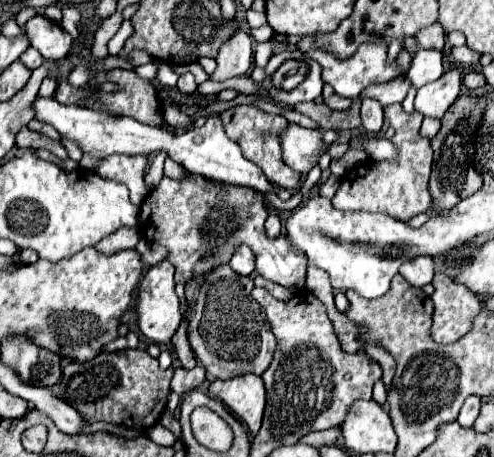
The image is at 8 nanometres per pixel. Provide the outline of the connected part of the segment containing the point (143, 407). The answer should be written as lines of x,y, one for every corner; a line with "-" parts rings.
117,350
111,354
99,354
89,362
65,364
61,380
53,386
53,392
71,404
87,424
111,422
145,432
159,422
167,406
173,370
173,366
161,370
157,358
151,358
145,350

